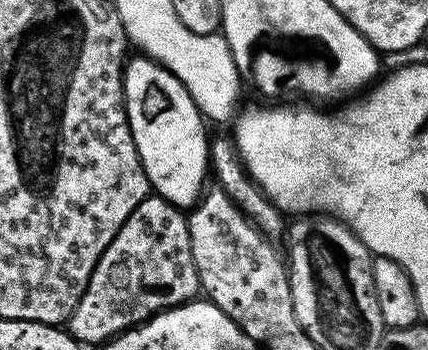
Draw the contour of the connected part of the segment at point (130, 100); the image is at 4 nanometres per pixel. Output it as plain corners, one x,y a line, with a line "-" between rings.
138,55
138,60
130,59
125,66
125,113
129,119
129,129
137,147
143,170
149,179
149,187
176,208
189,210
201,200
205,175
210,175
210,137
205,137
206,121
197,109
188,91
160,64
153,63
148,56

